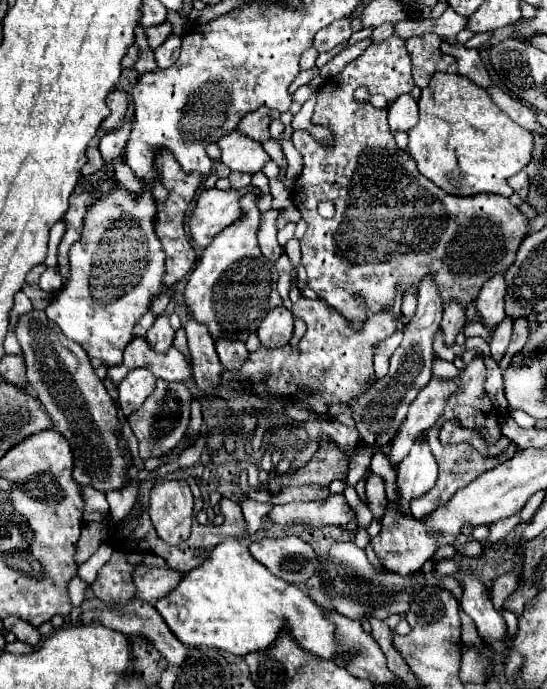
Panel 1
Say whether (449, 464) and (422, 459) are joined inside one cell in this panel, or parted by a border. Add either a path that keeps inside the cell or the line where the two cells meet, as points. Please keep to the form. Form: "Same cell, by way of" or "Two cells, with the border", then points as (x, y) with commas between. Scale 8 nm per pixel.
Two cells, with the border (414, 498), (429, 492), (434, 487), (434, 484), (436, 484), (439, 474), (439, 465), (437, 465), (430, 445), (427, 443), (425, 432)

